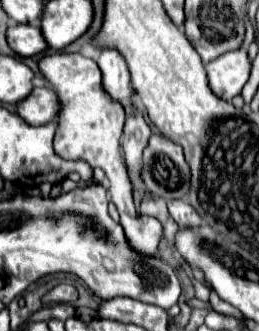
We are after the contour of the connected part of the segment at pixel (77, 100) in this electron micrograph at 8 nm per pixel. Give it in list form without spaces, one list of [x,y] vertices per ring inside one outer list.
[[[50,54],[38,62],[38,70],[52,84],[52,90],[58,96],[60,112],[58,112],[58,130],[54,148],[56,154],[64,160],[84,160],[88,164],[100,166],[110,180],[110,200],[118,208],[124,234],[128,236],[128,244],[136,248],[142,256],[160,256],[158,246],[162,240],[162,224],[156,218],[136,214],[132,202],[132,182],[128,180],[128,172],[120,154],[120,136],[124,128],[124,108],[114,104],[104,88],[102,88],[102,72],[98,64],[82,54]]]

